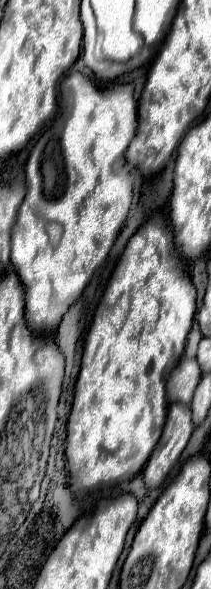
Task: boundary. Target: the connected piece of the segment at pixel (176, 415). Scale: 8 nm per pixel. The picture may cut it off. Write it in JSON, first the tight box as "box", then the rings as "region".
{"box":[142,403,194,489],"region":[[[172,403],[168,409],[164,433],[142,471],[146,487],[156,489],[162,485],[172,465],[180,459],[180,453],[184,451],[192,431],[194,431],[194,425],[190,419],[190,407],[182,403]]]}

